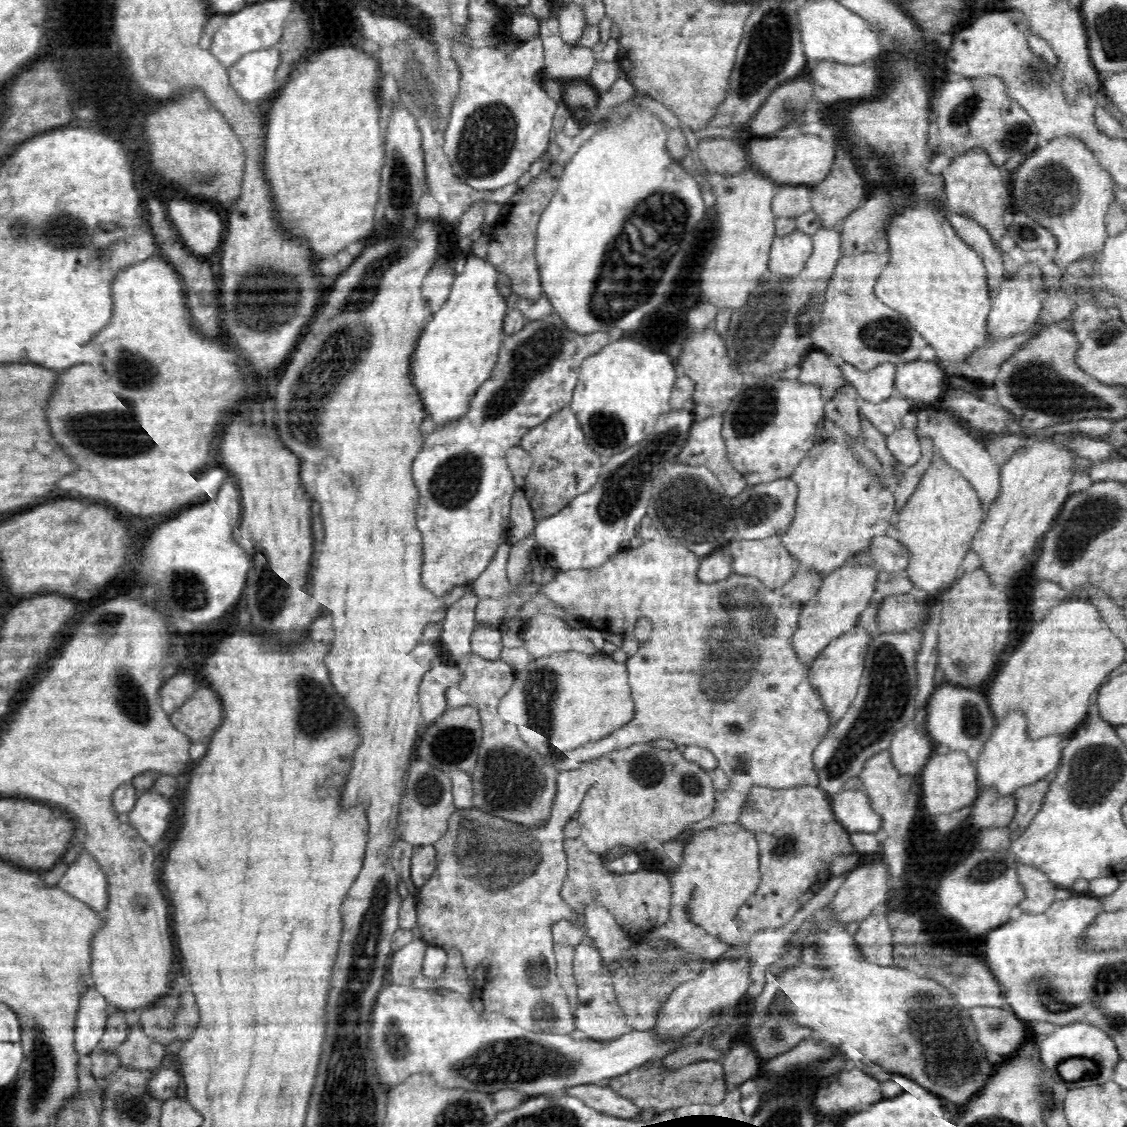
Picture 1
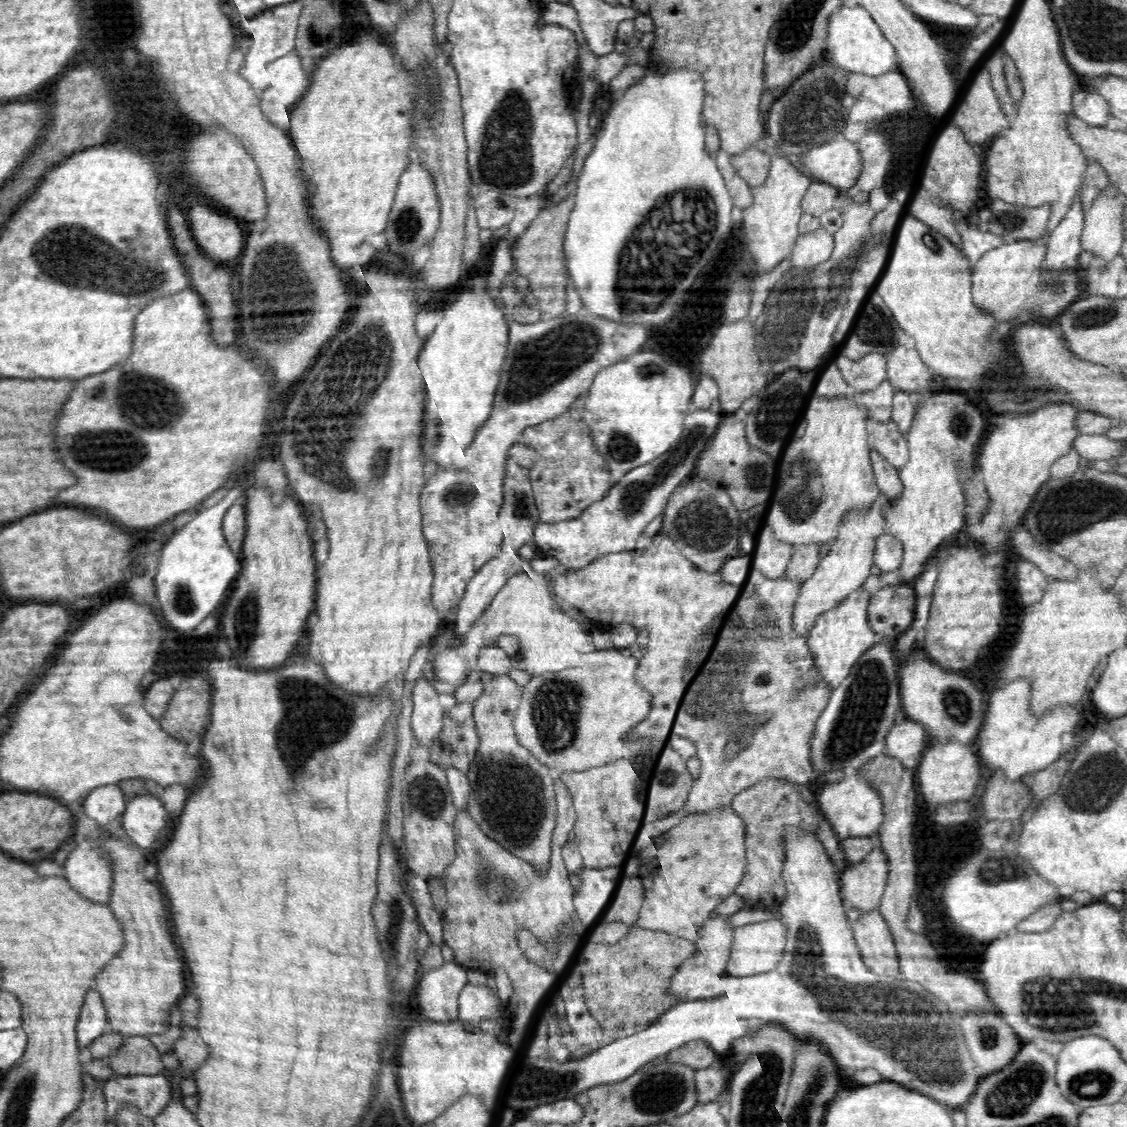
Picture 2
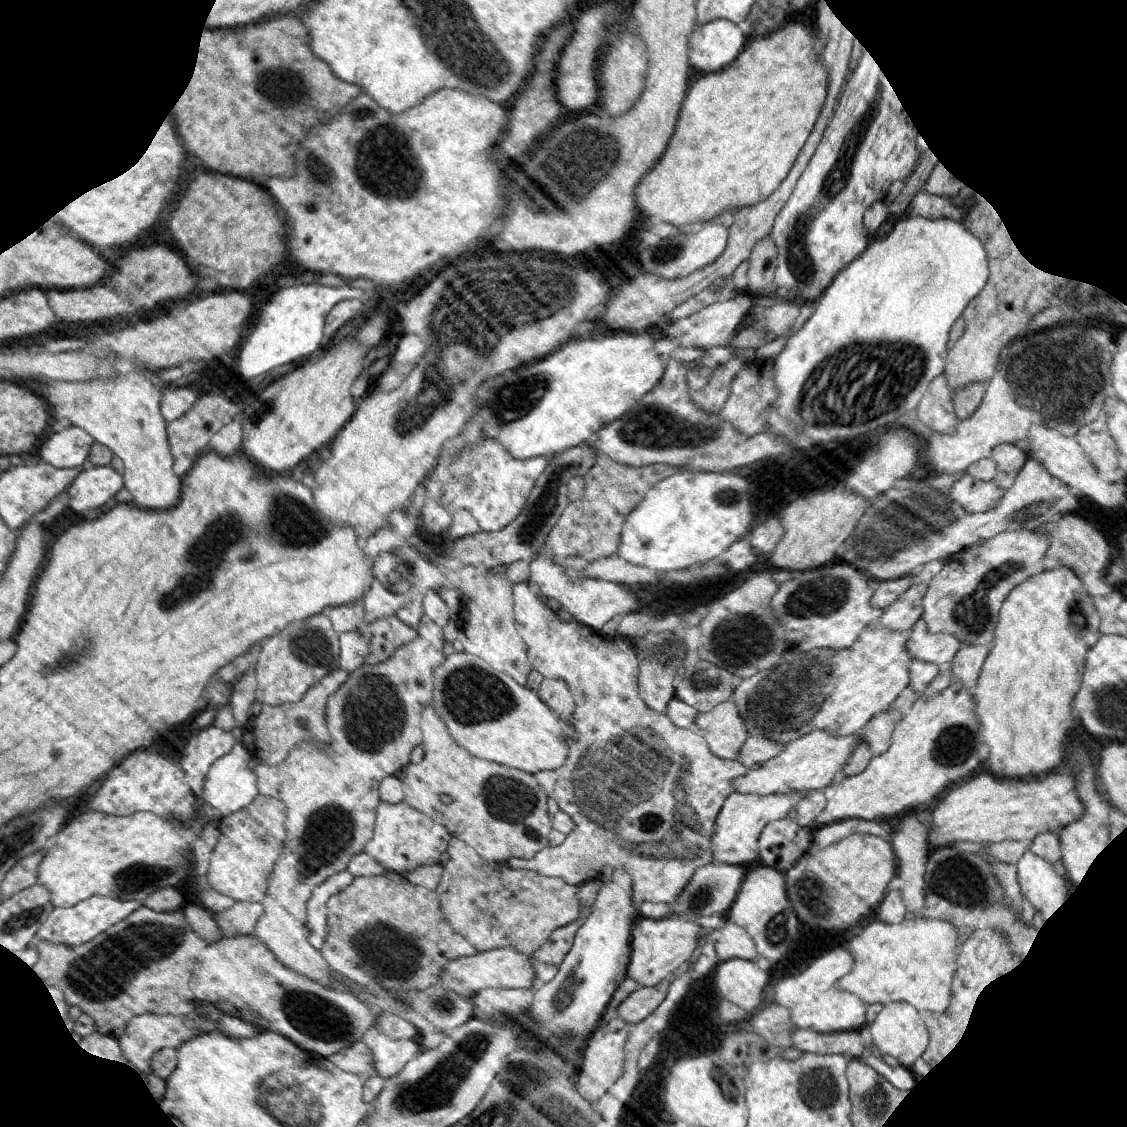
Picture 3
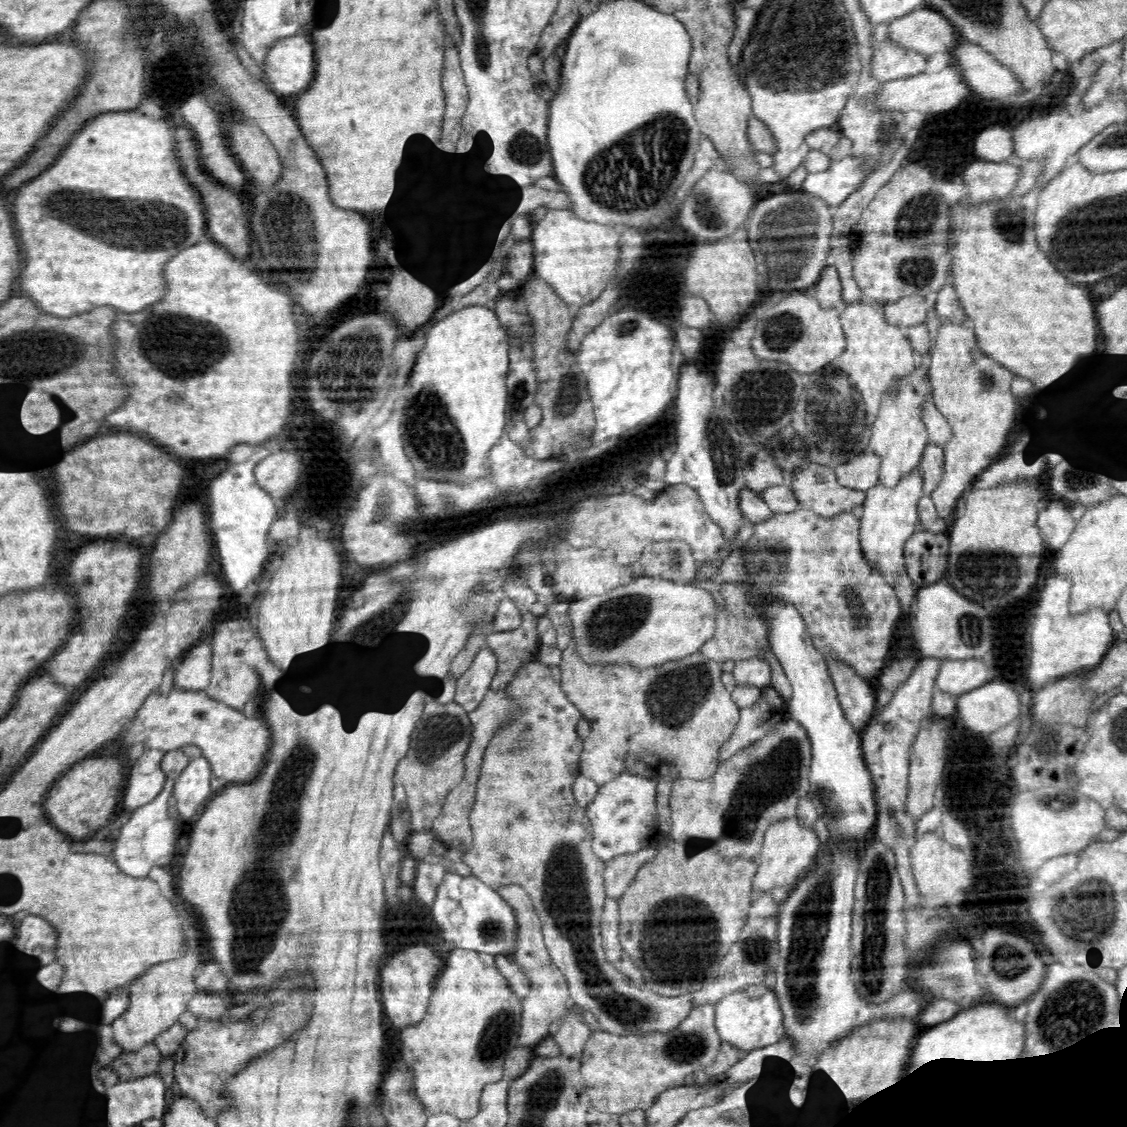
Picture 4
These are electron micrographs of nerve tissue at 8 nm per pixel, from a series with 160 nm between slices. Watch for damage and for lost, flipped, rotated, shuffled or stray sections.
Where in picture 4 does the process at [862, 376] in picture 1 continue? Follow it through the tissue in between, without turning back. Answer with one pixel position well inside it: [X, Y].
[912, 310]

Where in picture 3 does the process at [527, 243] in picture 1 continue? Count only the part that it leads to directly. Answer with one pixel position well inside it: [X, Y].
[709, 400]

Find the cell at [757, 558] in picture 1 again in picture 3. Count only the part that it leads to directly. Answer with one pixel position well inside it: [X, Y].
[724, 732]

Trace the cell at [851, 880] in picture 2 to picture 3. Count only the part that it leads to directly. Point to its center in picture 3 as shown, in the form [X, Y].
[642, 1002]

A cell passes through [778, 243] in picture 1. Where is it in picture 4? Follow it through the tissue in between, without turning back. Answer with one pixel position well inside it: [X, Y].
[837, 185]

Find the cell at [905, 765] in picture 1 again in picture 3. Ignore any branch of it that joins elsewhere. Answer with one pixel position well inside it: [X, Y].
[733, 941]

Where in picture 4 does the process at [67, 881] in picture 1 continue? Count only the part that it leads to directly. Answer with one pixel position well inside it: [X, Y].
[149, 840]

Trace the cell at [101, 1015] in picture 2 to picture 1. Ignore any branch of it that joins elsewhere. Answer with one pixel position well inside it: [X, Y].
[94, 1014]

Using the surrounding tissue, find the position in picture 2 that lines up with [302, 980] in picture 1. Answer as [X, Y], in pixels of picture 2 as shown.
[323, 1005]

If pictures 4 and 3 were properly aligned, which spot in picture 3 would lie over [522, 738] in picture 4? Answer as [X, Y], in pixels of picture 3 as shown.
[373, 720]

